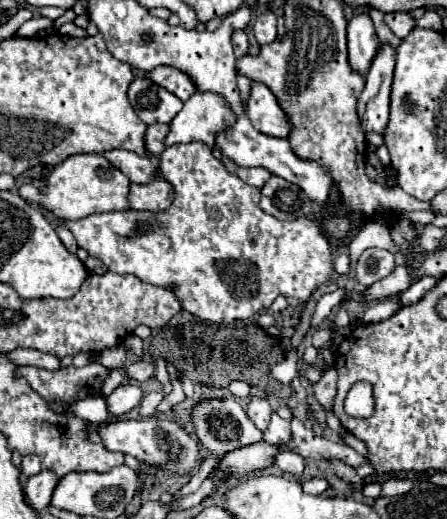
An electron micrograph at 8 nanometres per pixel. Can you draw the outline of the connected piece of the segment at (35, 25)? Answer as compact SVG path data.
M33 16L31 20L27 20L27 22L23 22L23 24L19 26L17 36L21 36L21 38L31 38L31 36L35 36L41 28L51 28L51 26L53 26L53 22L51 22L49 18Z

